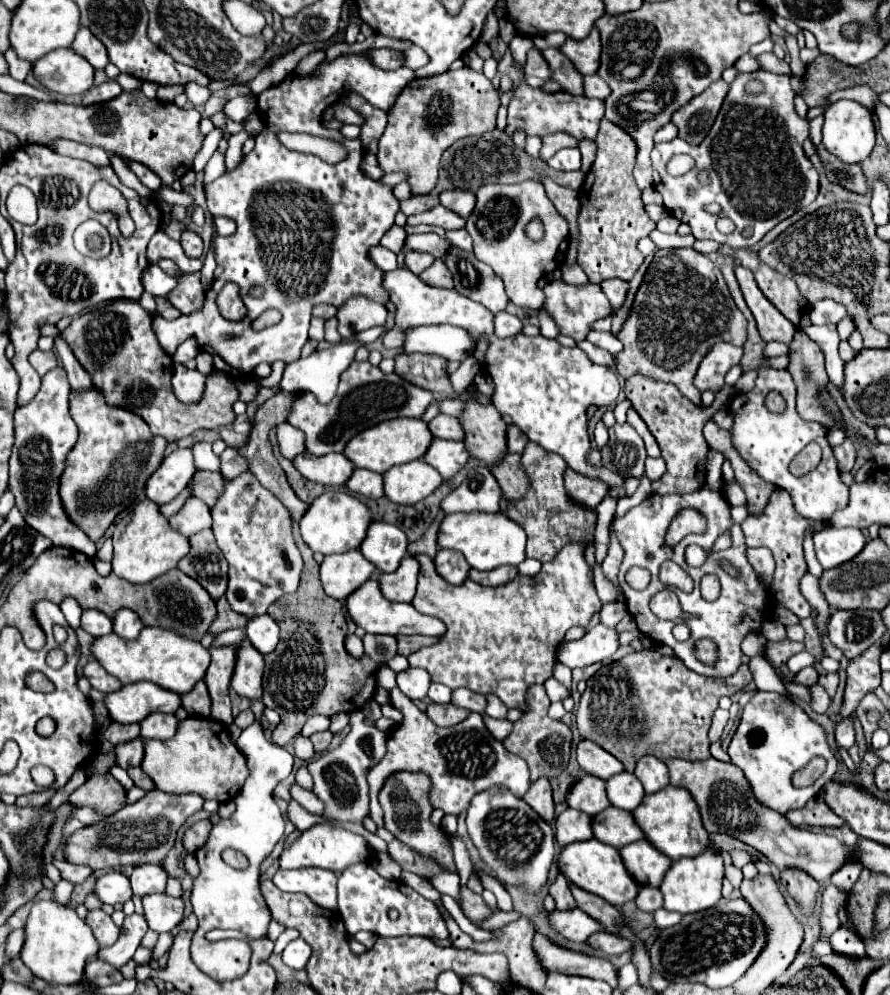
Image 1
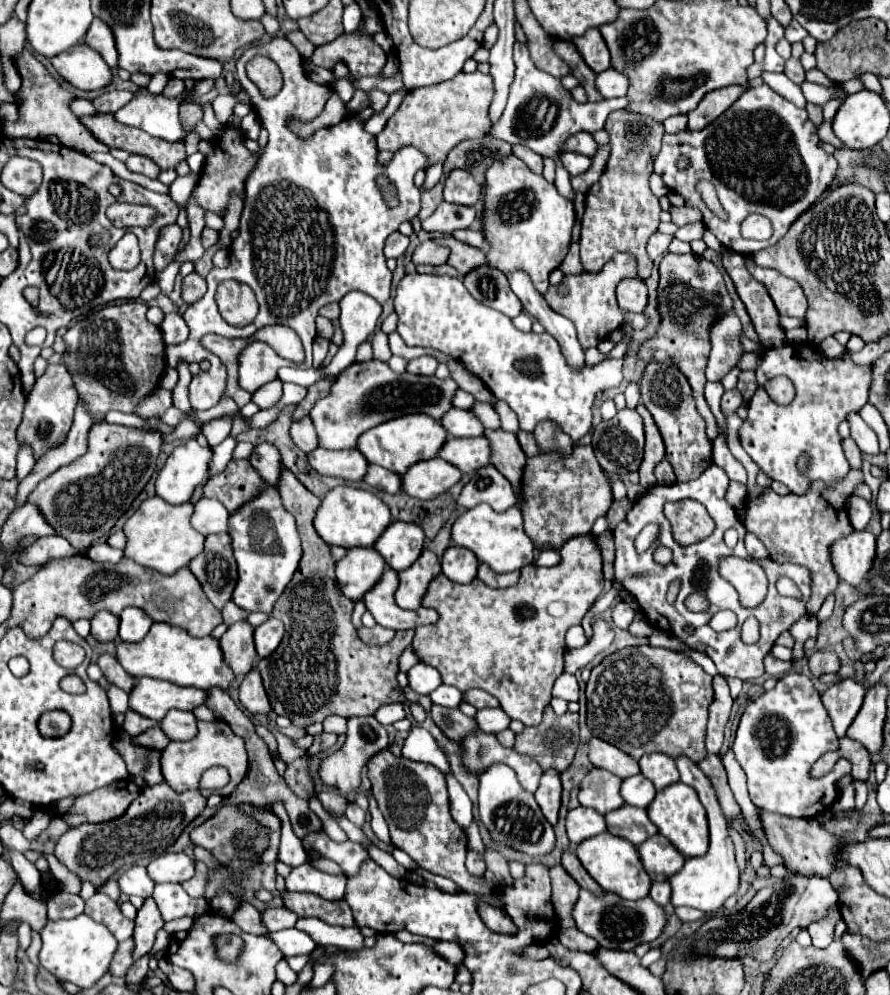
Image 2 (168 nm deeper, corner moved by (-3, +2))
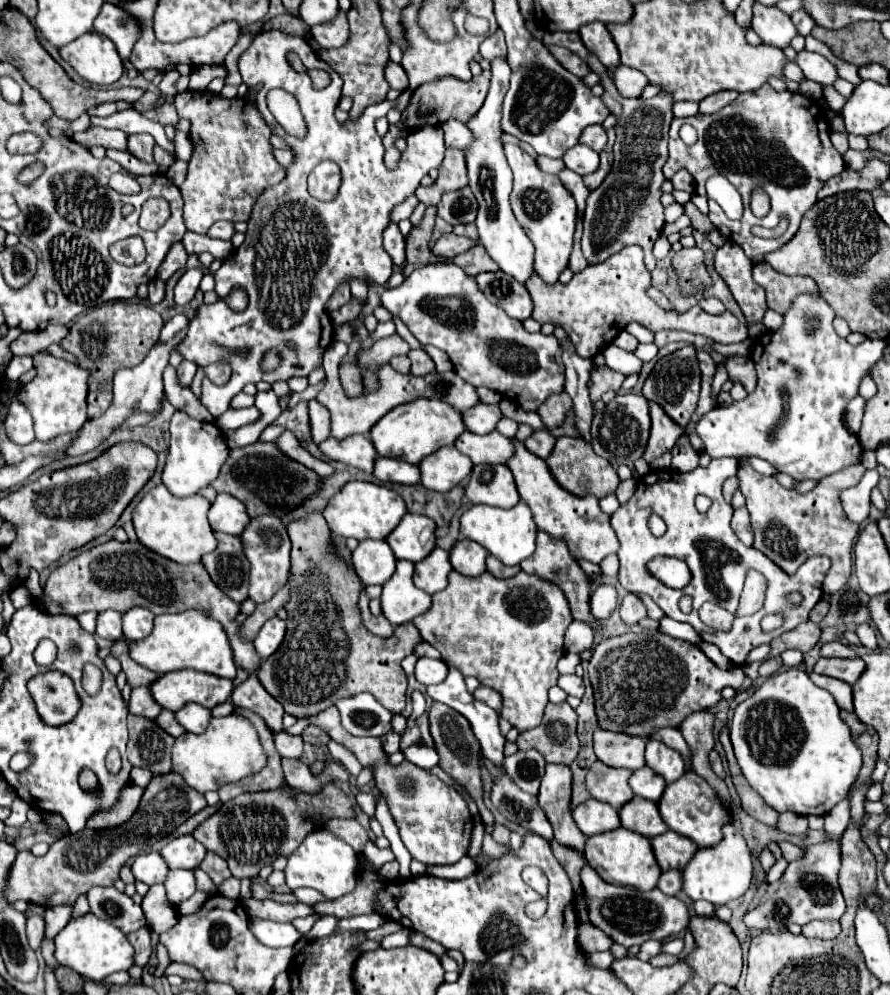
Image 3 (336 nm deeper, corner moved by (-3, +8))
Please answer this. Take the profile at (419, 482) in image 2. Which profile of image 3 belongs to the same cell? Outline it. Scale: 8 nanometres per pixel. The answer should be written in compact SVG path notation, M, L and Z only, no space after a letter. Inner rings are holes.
M444 446L434 454L426 456L422 462L418 462L418 470L420 470L420 484L424 488L436 492L448 492L470 474L472 462L468 456L460 454L454 446Z

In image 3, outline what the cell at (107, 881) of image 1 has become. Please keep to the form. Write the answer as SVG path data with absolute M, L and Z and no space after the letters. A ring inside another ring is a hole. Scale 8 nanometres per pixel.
M148 852L148 854L136 856L136 860L130 868L132 868L134 880L144 882L148 886L162 884L166 880L166 874L168 874L168 866L158 852Z

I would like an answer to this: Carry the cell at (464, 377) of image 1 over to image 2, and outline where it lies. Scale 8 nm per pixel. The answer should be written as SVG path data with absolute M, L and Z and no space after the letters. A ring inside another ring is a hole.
M458 390L458 394L454 396L454 406L456 406L456 408L466 408L466 410L470 410L470 408L474 406L474 396L468 394L468 392L464 392L464 390Z

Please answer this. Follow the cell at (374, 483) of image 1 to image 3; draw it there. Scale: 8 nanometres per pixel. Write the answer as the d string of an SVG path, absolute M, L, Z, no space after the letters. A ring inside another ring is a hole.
M376 458L374 476L380 482L396 482L396 484L418 484L418 468L414 464L392 460L392 458Z

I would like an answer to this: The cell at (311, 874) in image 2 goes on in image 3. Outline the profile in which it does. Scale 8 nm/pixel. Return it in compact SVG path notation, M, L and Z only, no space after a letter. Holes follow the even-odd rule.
M318 828L310 832L310 836L306 836L304 842L296 848L294 856L288 858L288 866L284 872L286 872L286 884L290 886L290 890L308 886L318 890L324 898L340 898L354 890L358 860L356 860L356 852L344 840L340 840L328 830Z

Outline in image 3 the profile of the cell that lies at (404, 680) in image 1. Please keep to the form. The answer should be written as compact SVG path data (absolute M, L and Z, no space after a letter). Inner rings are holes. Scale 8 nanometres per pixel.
M420 658L416 662L416 680L424 686L438 684L448 676L448 666L442 660L432 660L432 658Z

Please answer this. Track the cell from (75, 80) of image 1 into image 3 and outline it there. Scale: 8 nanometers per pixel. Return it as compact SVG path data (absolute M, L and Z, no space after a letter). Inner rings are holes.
M88 32L66 44L60 56L90 84L110 86L124 70L114 44L98 32Z

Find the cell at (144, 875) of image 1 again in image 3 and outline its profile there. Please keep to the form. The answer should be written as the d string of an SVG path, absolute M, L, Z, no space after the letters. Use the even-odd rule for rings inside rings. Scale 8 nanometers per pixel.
M188 834L188 836L180 836L180 838L174 838L172 842L168 842L160 850L160 854L164 856L170 870L176 870L176 868L194 870L204 860L206 848Z

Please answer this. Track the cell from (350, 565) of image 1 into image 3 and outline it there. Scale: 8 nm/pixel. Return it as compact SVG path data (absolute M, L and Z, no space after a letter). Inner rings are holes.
M364 540L352 552L352 566L364 586L384 584L396 568L396 558L386 540Z

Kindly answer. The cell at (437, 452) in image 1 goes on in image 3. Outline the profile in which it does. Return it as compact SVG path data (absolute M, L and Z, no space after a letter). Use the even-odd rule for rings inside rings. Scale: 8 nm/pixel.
M462 432L454 446L470 456L474 464L504 464L512 456L512 444L506 436L500 432L490 432L484 436L472 434L472 432Z

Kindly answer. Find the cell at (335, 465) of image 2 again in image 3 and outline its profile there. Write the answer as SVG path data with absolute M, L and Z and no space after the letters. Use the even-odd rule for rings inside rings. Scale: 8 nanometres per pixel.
M350 436L350 438L344 438L344 440L334 440L334 438L328 438L324 442L318 444L320 452L330 458L330 460L336 460L336 462L344 462L348 466L354 466L358 470L364 470L364 472L372 472L374 468L374 460L376 460L376 450L370 442L370 438L366 436Z

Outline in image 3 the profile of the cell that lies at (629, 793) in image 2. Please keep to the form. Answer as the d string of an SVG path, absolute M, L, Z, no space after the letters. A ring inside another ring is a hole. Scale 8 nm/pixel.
M642 766L640 770L632 772L632 776L630 776L630 788L632 788L632 792L636 796L656 802L656 800L660 800L662 792L666 788L666 782L652 768Z

